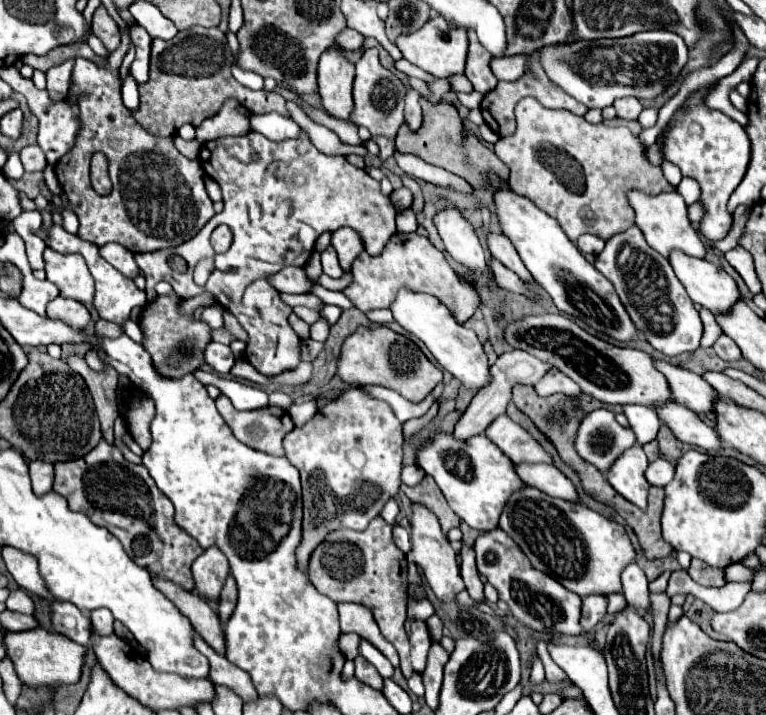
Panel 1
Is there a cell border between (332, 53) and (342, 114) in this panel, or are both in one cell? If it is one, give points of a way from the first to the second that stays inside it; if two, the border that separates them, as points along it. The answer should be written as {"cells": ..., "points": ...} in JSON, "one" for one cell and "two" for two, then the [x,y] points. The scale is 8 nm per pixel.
{"cells":"one","points":[[340,80],[342,92]]}

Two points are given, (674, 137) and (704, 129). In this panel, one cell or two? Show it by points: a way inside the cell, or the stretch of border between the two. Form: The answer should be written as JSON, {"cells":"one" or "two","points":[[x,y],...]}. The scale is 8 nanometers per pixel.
{"cells":"one","points":[[689,115],[703,121]]}

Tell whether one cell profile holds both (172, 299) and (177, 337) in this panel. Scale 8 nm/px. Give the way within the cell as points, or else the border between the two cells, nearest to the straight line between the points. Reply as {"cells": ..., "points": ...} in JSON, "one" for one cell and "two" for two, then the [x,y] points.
{"cells":"one","points":[[174,318]]}

